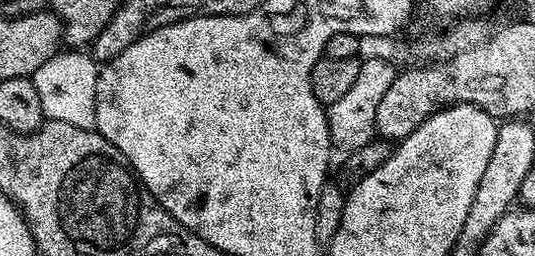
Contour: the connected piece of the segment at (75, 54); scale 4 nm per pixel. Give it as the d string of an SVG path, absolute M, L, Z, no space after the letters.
M62 50L33 74L36 94L40 94L42 115L46 120L72 122L72 126L94 128L96 125L96 82L99 61L86 50Z

